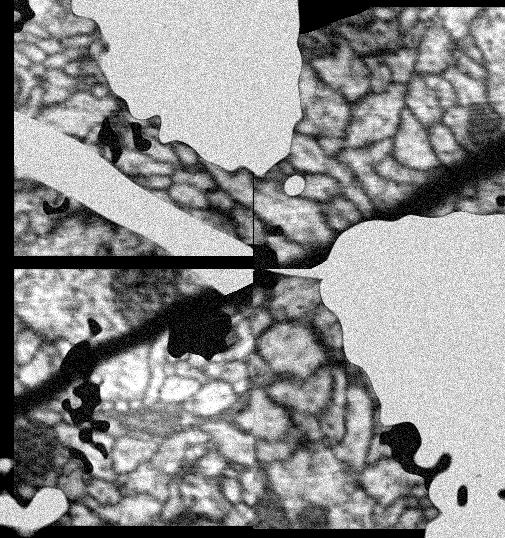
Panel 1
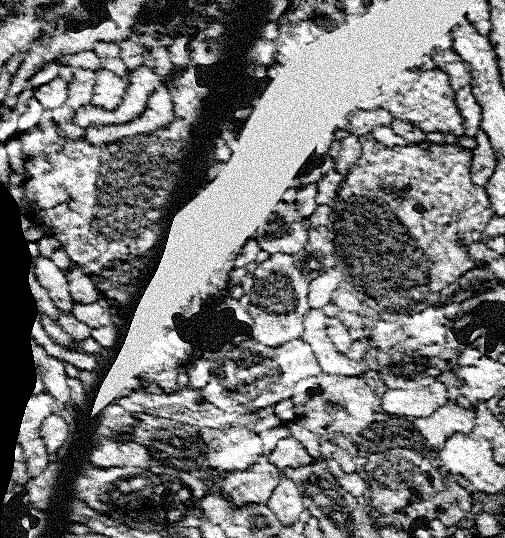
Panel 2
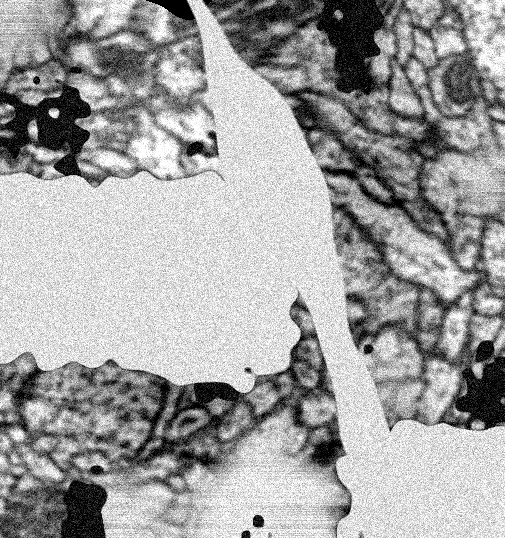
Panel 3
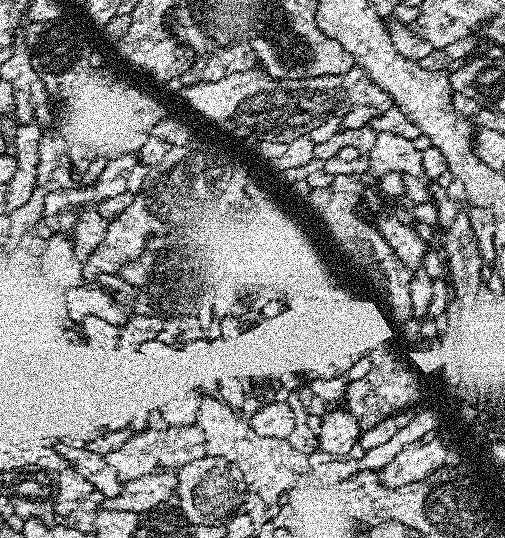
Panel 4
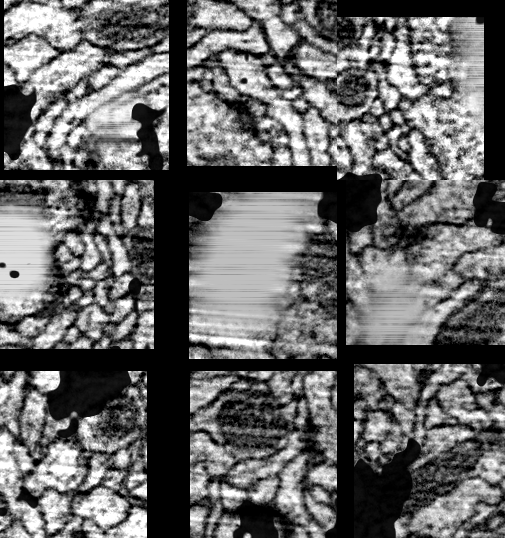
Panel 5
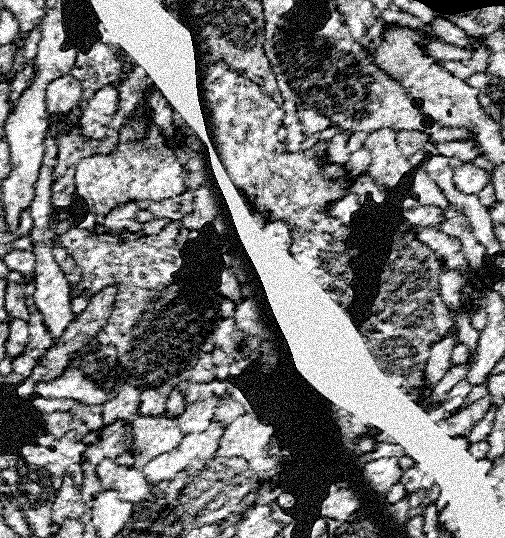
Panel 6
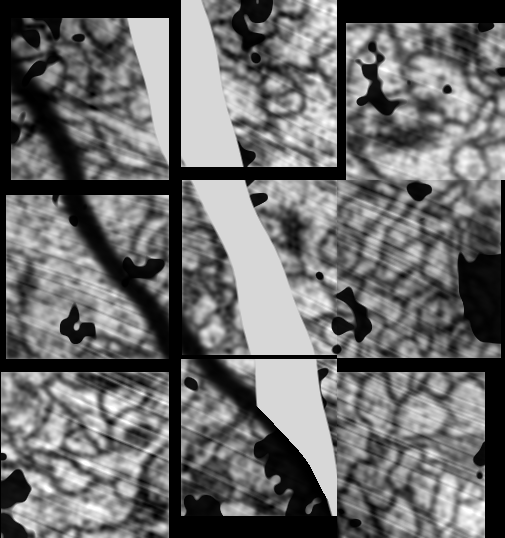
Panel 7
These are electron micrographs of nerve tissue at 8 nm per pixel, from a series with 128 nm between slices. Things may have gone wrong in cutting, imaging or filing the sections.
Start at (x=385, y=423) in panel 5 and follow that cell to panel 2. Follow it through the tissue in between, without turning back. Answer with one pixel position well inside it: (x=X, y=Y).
(x=291, y=453)

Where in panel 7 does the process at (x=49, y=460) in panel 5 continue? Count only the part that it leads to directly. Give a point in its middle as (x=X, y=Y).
(x=307, y=299)

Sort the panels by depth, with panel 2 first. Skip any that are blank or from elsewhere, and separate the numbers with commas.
2, 6, 4, 5, 3, 1, 7

